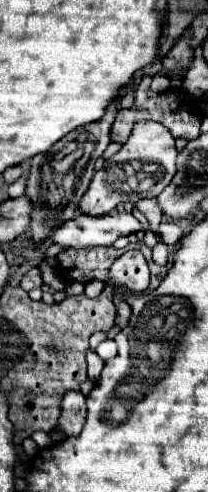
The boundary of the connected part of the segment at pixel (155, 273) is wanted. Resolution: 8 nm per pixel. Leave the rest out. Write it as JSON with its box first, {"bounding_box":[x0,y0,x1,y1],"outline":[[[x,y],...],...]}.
{"bounding_box":[146,249,166,289],"outline":[[[152,249],[146,251],[146,261],[148,261],[150,269],[152,269],[152,289],[154,289],[154,287],[164,279],[164,275],[166,275],[166,267],[160,267],[160,265],[156,265],[156,263],[152,261]]]}

